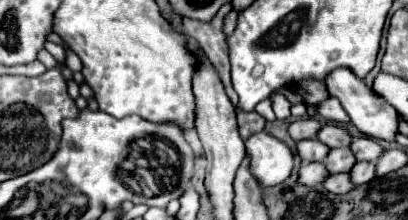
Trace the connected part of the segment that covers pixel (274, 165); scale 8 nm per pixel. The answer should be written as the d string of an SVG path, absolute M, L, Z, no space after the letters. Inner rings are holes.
M268 132L250 136L246 142L246 152L252 158L250 168L262 186L276 186L292 174L294 152L288 144Z

